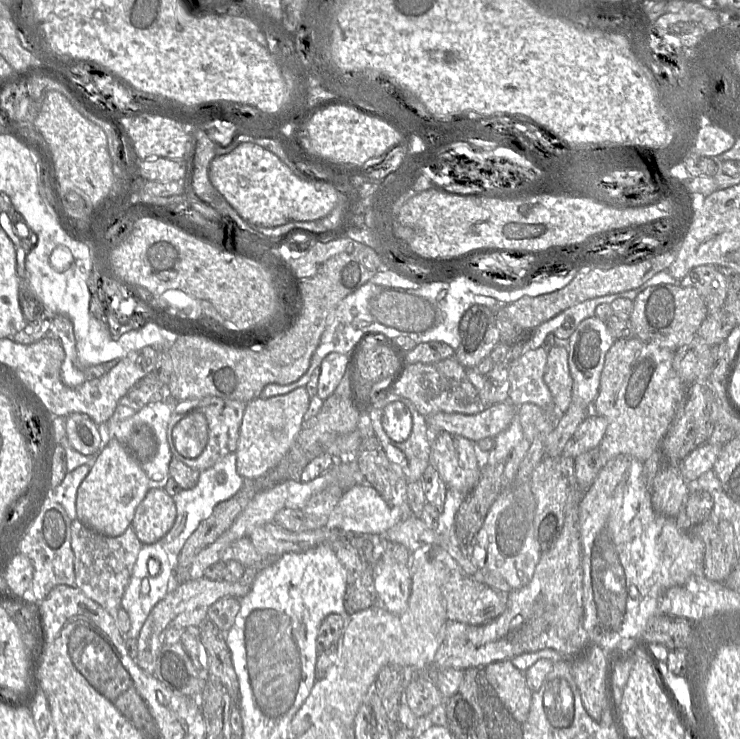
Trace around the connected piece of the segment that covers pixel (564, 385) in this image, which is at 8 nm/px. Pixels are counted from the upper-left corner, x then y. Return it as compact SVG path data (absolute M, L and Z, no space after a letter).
M555 337L556 345L550 349L544 373L553 404L564 413L572 403L573 380L568 365L568 340Z

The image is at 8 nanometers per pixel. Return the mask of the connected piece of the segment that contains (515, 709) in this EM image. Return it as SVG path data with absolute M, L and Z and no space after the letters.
M500 660L488 664L485 674L513 717L519 723L524 723L529 714L533 694L527 685L524 672L516 668L511 660Z

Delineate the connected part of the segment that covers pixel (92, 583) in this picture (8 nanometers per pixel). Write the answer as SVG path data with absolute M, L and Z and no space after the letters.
M78 518L71 520L71 548L74 554L75 585L84 594L114 614L121 608L121 601L129 583L142 543L129 526L119 536L106 536L89 528Z

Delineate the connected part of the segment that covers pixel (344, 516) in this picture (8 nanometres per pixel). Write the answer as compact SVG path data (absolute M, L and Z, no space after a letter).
M363 482L345 492L326 526L346 533L380 535L402 519L399 508L390 506L372 485Z

